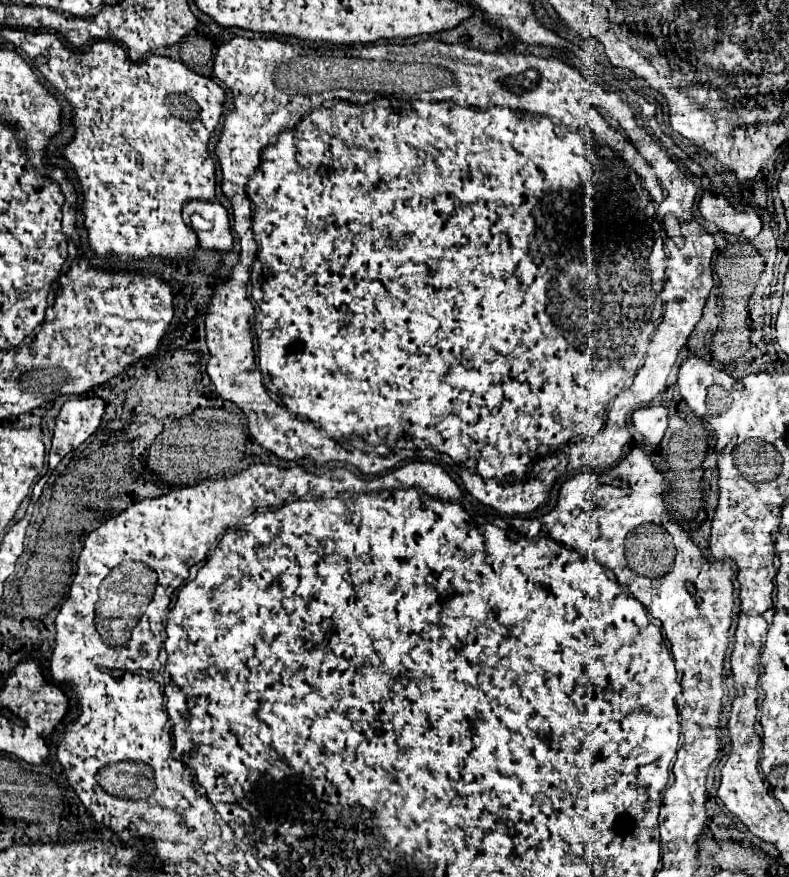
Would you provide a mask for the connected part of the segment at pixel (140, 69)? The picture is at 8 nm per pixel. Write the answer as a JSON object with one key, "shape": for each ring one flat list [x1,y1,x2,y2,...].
{"shape":[[44,33,44,41,10,41,14,45,18,45,28,57,30,61,34,61,36,69,44,75,44,79,58,91,64,95,64,99,70,103,72,107,72,125,74,125,74,137,70,139,68,145,60,147,60,157,64,157,76,171,78,181,82,185,82,213,84,213,84,227,88,231,88,243,94,255,98,257,116,257,120,261,140,261,146,257,162,257,168,261,196,261,200,243,198,237,192,228,182,221,182,207,186,201,190,199,202,199,202,201,214,201,214,187,216,187,216,177,214,177,214,161,208,155,208,141,210,135,214,133,216,125,222,119,222,111,224,111,224,101,226,101,226,93,220,85,216,85,210,77,204,77,196,71,192,71,188,65,184,65,182,61,174,61,170,57,160,57,160,55,152,55,146,61,134,63,130,57,126,57,124,49,116,43,110,41,98,41,94,43,88,51,70,51,62,45,62,41,52,35,52,33]]}

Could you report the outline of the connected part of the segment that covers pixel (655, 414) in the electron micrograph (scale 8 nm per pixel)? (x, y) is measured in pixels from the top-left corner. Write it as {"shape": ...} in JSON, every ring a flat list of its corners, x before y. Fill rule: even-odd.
{"shape":[[646,407,646,409,638,409,632,415,632,423,634,429,642,435,644,445,648,445,650,449,656,449,660,439,664,437,666,431,666,417,668,411,664,407]]}

